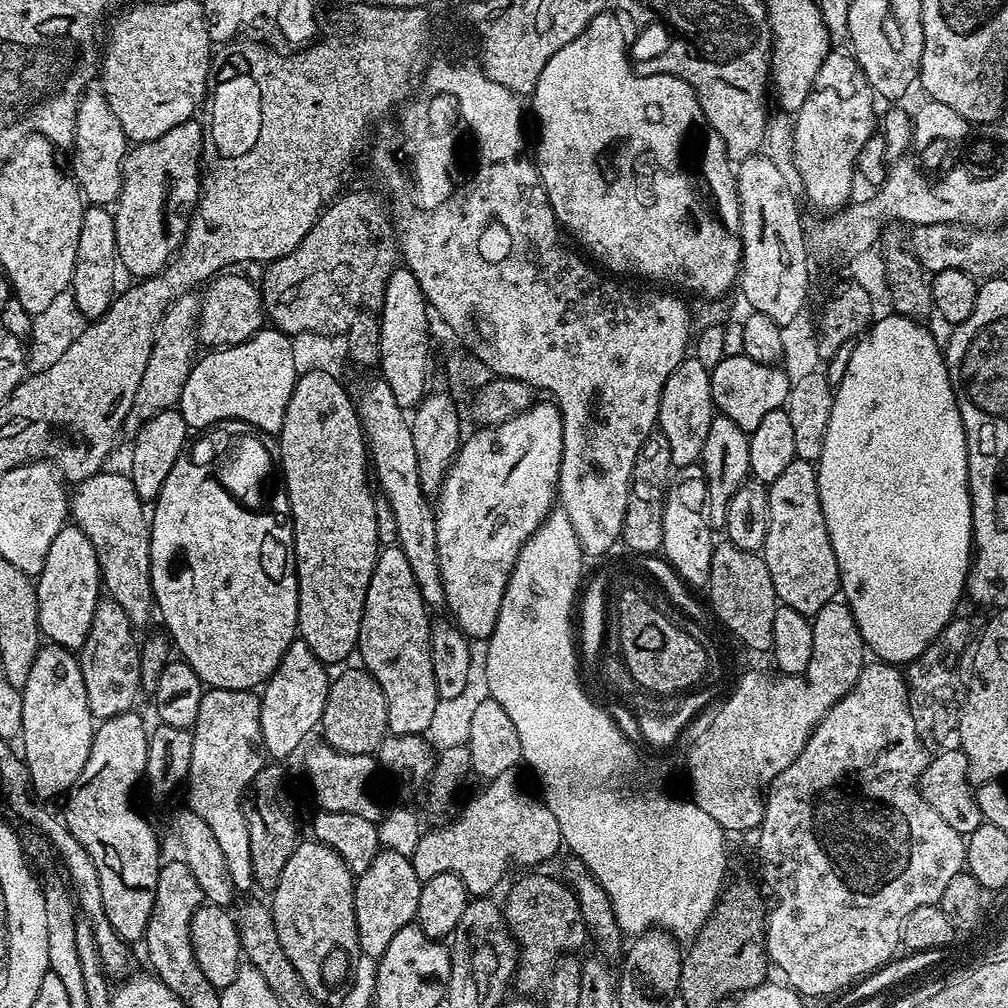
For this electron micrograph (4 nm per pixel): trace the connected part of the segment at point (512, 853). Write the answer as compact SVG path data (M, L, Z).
M515 771L498 774L483 785L481 792L474 793L465 802L457 820L449 819L445 828L436 828L433 832L425 831L421 835L410 857L414 874L418 874L421 882L434 878L434 874L458 874L458 878L462 878L466 890L473 897L487 897L499 886L500 879L507 874L511 864L521 864L524 870L533 866L544 866L540 864L546 863L556 851L561 851L562 841L554 814L550 814L543 799L536 797L535 800L530 793L520 789L516 775Z

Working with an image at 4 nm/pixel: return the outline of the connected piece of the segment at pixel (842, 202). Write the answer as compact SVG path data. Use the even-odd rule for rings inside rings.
M832 50L822 62L806 102L802 102L800 109L794 113L792 164L800 175L800 184L804 187L809 202L814 207L821 208L824 214L832 214L849 203L852 179L855 181L858 176L856 159L862 146L866 146L866 142L878 128L878 108L876 112L875 102L877 103L872 87L869 86L866 74L860 69L856 57L848 50Z

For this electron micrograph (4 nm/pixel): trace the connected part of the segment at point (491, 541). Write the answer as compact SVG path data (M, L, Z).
M534 402L522 414L495 426L481 427L481 432L474 433L469 440L467 437L448 468L438 497L440 505L437 503L434 508L438 566L442 570L447 611L452 611L451 619L469 641L484 642L491 636L518 554L553 511L560 483L563 429L564 423L555 403Z

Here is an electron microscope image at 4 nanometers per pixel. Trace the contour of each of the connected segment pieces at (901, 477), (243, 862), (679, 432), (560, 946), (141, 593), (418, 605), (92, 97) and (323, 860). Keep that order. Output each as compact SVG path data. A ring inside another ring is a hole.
M895 314L887 315L888 316L882 317L881 320L879 317L879 319L856 340L854 354L850 357L850 366L846 366L846 378L842 378L842 382L835 385L834 388L830 422L826 426L826 438L822 442L822 454L820 455L818 463L815 465L815 469L816 481L818 482L818 498L822 506L822 518L826 518L826 530L830 534L830 542L834 546L834 558L838 562L838 570L840 571L840 592L847 603L848 609L854 614L854 622L862 634L867 651L871 653L871 655L873 652L873 654L876 655L873 657L879 658L881 661L897 666L907 666L911 664L913 660L917 660L917 658L930 647L932 641L940 635L940 631L942 631L944 627L953 623L954 617L957 615L957 613L955 614L956 607L960 604L960 596L962 600L962 597L965 595L968 573L970 571L970 561L974 556L974 549L972 547L972 499L968 493L968 447L966 446L966 434L962 426L962 418L958 410L956 395L954 394L952 383L948 377L948 363L944 361L944 353L941 345L936 345L935 338L923 328L924 324L921 323L919 319Z
M208 688L202 698L202 706L198 708L196 724L190 731L192 749L186 781L187 807L196 812L198 818L206 822L206 826L210 826L226 858L226 866L237 893L244 894L254 888L254 872L250 862L248 818L245 805L240 805L240 799L243 796L245 799L253 778L263 770L266 763L259 695L252 690L243 692Z
M686 358L666 378L660 399L658 431L664 435L670 450L670 461L676 464L692 464L701 459L706 446L706 434L710 434L710 422L714 415L712 402L712 373L702 362Z
M529 871L521 880L514 881L508 897L502 900L504 923L519 948L514 988L520 994L539 993L561 955L582 947L584 934L586 938L586 925L572 888L563 879L555 880L540 872L543 871Z
M102 470L73 487L69 497L69 515L73 525L83 530L94 546L107 595L122 606L133 627L142 630L156 612L150 582L151 523L131 477L127 473L108 471Z
M399 546L381 547L380 553L376 555L376 565L374 574L370 578L370 586L366 590L358 656L364 659L363 667L377 680L385 694L389 714L388 731L393 736L419 736L427 733L430 718L438 710L434 666L430 666L428 615L430 615L430 609L418 590L418 582L414 582L414 570L410 570L410 562L406 562L406 554L402 554Z
M89 87L84 93L76 115L76 137L72 140L70 175L80 189L80 195L92 206L112 206L120 198L124 181L124 157L130 147L128 135L122 130L114 110L106 102L99 87Z
M315 838L301 839L282 866L282 878L271 889L274 930L286 958L306 982L306 990L325 1006L339 1006L346 998L361 951L354 914L356 886L352 871L330 846Z

